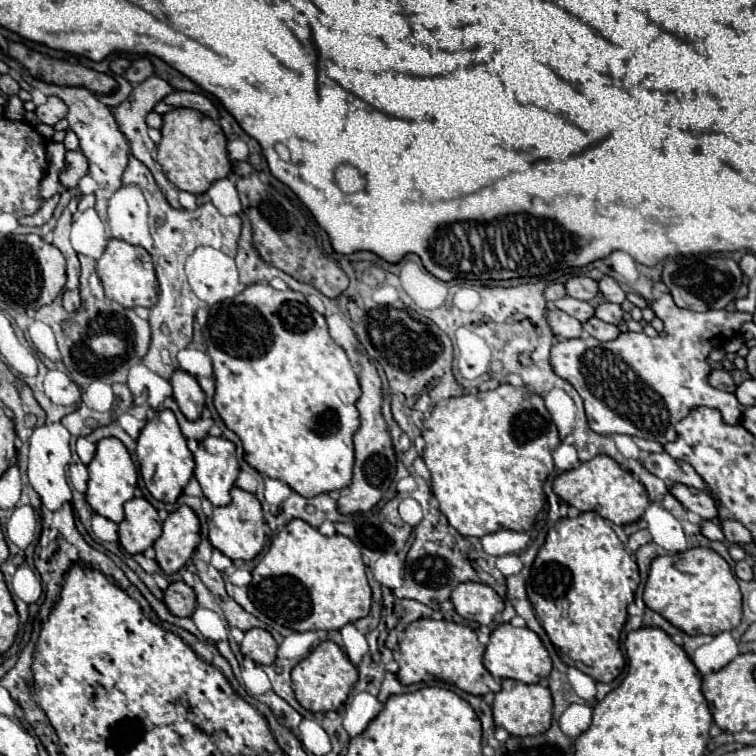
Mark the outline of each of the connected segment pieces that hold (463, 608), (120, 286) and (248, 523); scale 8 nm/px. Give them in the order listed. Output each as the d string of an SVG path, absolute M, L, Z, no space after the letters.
M481 582L459 584L451 594L451 602L459 616L479 622L483 626L489 626L493 618L501 614L505 608L505 602L501 600L501 596L495 594L491 586Z
M111 238L103 256L97 260L97 274L99 274L101 284L105 288L105 296L109 300L119 302L125 308L135 308L135 306L151 308L157 302L155 266L153 266L151 254L141 246Z
M233 488L231 498L233 500L229 506L213 508L213 518L209 520L209 540L213 548L223 552L231 560L253 560L263 550L265 544L265 532L263 532L265 520L261 504L253 494L241 488Z

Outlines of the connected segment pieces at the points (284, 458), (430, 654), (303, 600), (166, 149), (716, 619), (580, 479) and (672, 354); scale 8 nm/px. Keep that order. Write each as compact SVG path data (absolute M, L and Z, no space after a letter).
M251 284L247 286L239 296L235 296L233 300L225 300L219 306L211 306L209 310L209 324L207 324L207 354L213 360L213 370L215 370L215 408L221 416L221 420L225 422L225 426L229 430L233 430L245 448L245 460L261 474L267 474L269 478L277 478L283 480L285 484L289 484L297 494L311 498L323 492L331 492L331 490L343 490L351 484L351 470L353 470L353 434L359 428L359 412L357 412L357 400L361 396L361 386L359 380L353 372L353 366L345 354L345 350L341 346L337 346L333 342L333 338L327 332L327 322L325 318L313 310L305 296L301 292L295 290L275 290L269 284Z
M431 618L415 620L405 628L405 636L399 644L399 652L397 680L401 684L419 684L427 680L427 674L431 674L475 696L485 696L487 692L499 692L501 688L501 684L483 666L485 646L477 640L477 634L463 624L455 624L447 620L431 620Z
M291 520L273 538L269 552L253 568L249 596L259 612L295 632L339 630L371 610L361 550L347 536L327 538L303 520Z
M175 108L163 116L161 142L157 146L157 162L163 166L167 178L185 192L201 194L215 180L227 178L231 174L231 160L227 154L227 138L209 116L193 108Z
M691 548L681 554L657 556L651 562L649 578L643 590L647 608L667 618L687 636L721 634L741 622L741 592L729 564L709 548Z
M595 456L589 462L583 462L575 470L567 470L553 482L553 492L565 500L569 506L575 506L579 512L597 512L601 518L617 524L627 526L637 522L649 506L647 490L639 480L635 480L627 470L623 470L615 460L609 456Z
M663 294L659 300L651 304L655 316L659 316L665 324L665 332L669 338L649 338L643 332L621 332L615 340L601 342L587 338L567 338L559 340L551 346L551 366L553 372L567 380L583 398L587 420L593 432L599 434L629 434L655 442L671 442L675 440L675 424L687 416L687 412L695 406L719 408L723 420L727 424L737 424L745 406L737 402L731 392L717 390L707 384L707 374L711 366L707 364L707 356L713 348L724 345L729 338L739 334L743 322L749 322L753 316L749 312L733 312L733 310L711 310L711 312L691 312L675 306L669 294Z

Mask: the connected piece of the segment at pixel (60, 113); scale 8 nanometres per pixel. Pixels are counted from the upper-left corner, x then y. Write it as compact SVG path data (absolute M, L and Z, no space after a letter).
M49 96L45 104L37 106L35 114L37 114L37 118L39 118L43 124L53 126L53 124L59 122L61 118L65 118L65 114L67 114L67 106L65 106L63 100L59 100L57 96Z

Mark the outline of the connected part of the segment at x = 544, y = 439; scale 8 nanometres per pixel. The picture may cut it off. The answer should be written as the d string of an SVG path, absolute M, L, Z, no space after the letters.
M499 384L495 390L477 396L459 396L437 404L423 420L425 450L423 460L431 472L431 488L439 500L439 510L461 536L481 538L501 528L527 532L543 508L543 482L555 473L553 450L561 444L557 428L535 392Z

